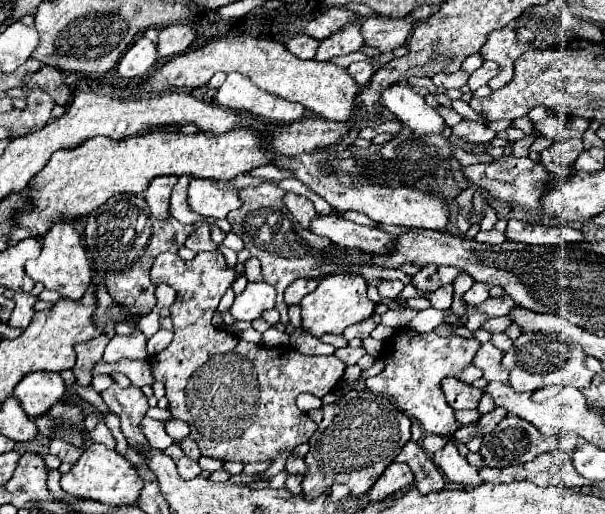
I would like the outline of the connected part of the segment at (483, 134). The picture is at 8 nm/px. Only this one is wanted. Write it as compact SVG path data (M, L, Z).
M461 120L451 130L453 130L453 134L461 136L467 142L485 142L485 144L489 144L497 136L495 130L491 130L485 122L479 122L479 120Z

